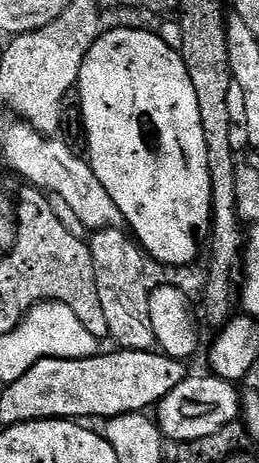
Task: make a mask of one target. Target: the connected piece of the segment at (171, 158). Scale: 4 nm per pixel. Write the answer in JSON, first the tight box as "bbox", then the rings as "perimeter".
{"bbox":[78,29,212,265],"perimeter":[[[112,29],[101,32],[100,38],[90,47],[82,63],[78,92],[84,112],[84,135],[86,138],[86,160],[92,166],[98,183],[106,187],[110,199],[114,199],[118,211],[122,211],[124,224],[141,250],[149,258],[164,265],[188,265],[200,253],[200,244],[209,240],[212,231],[212,188],[210,187],[210,167],[206,167],[206,139],[202,135],[202,118],[198,116],[198,99],[194,96],[194,83],[186,71],[186,63],[180,57],[179,49],[168,47],[159,32],[148,29]]]}

